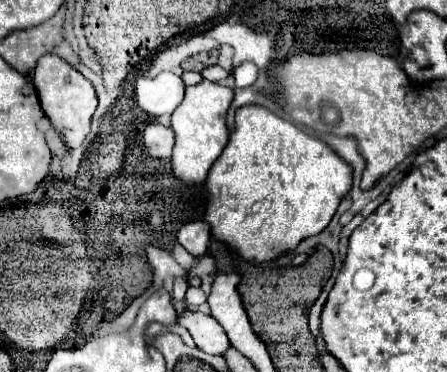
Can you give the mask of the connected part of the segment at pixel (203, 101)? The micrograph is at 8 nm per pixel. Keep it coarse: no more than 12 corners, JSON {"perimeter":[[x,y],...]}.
{"perimeter":[[203,81],[173,111],[173,177],[203,185],[229,141],[229,87]]}

